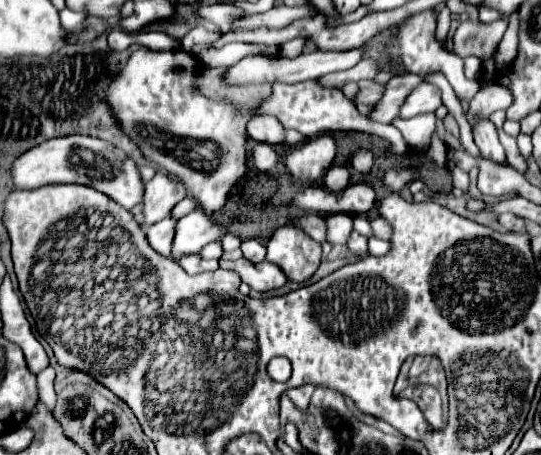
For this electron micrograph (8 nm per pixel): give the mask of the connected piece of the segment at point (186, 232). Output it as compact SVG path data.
M188 213L176 223L174 243L172 243L172 255L170 259L180 261L184 255L198 253L206 243L212 243L216 239L224 237L224 229L204 213Z

